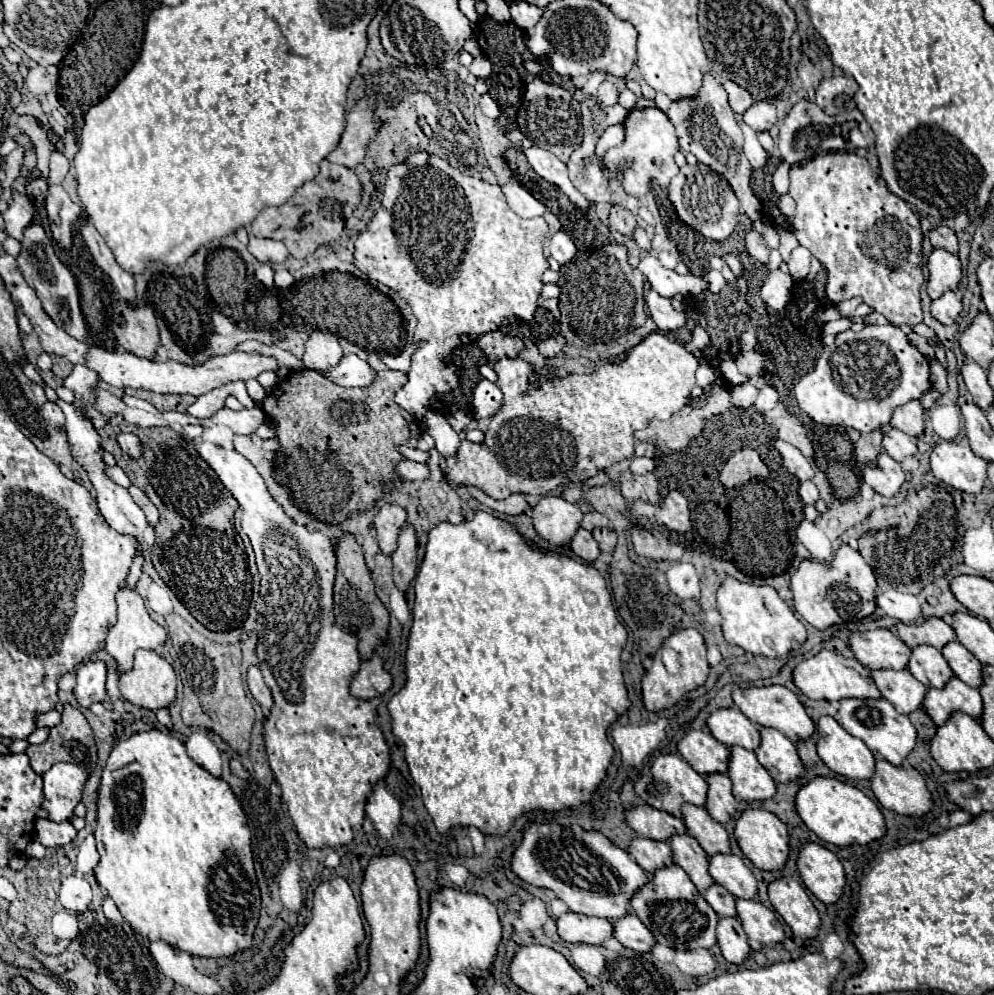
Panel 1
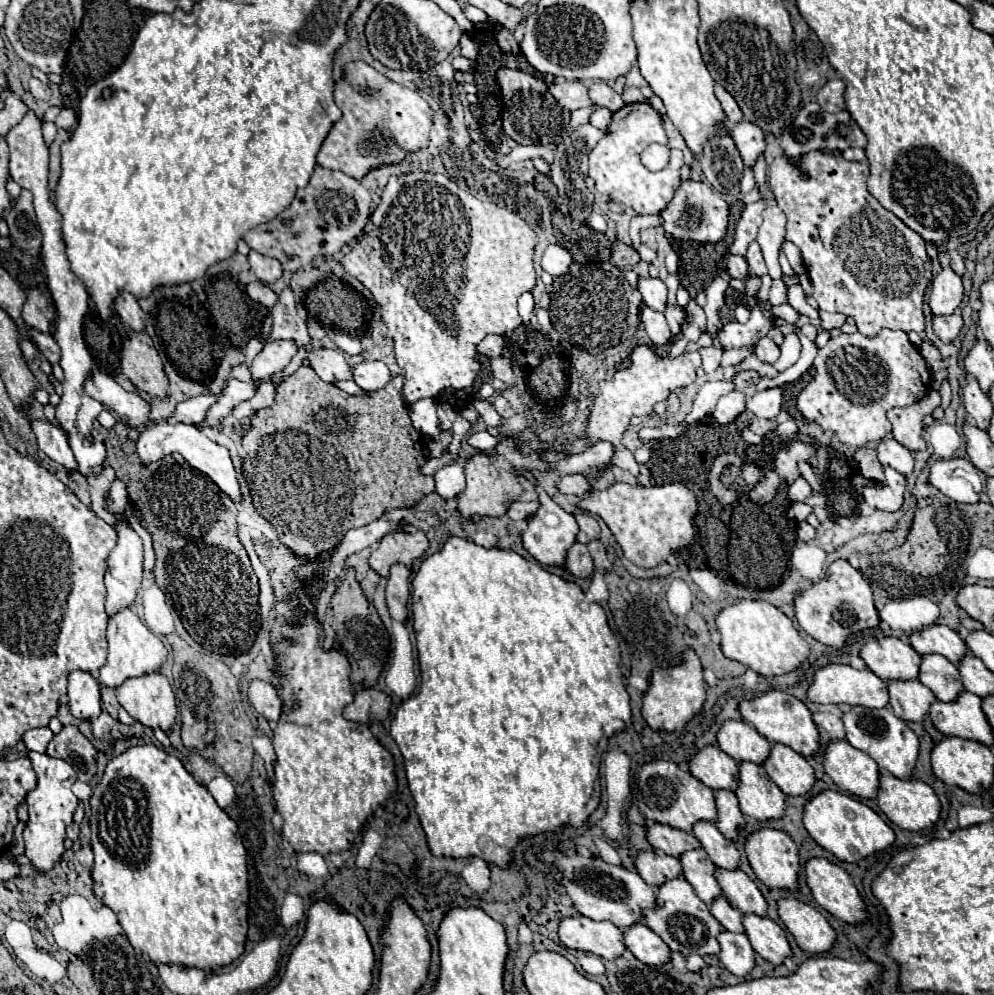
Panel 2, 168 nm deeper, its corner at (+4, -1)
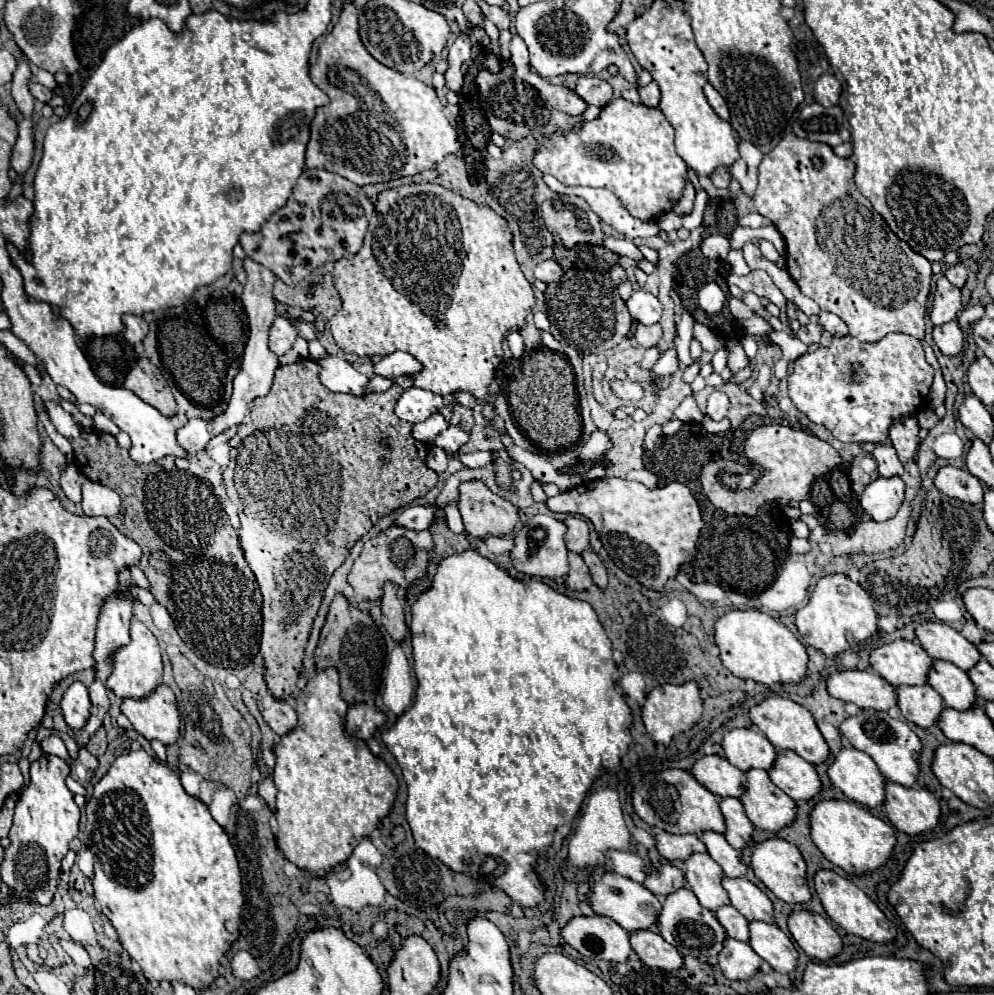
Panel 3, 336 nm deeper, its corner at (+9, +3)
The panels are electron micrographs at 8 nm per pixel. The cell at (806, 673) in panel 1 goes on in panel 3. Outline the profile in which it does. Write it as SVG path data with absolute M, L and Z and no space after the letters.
M870 669L836 671L828 675L826 689L828 689L828 695L842 701L850 701L860 709L888 711L890 707L896 705L894 687Z

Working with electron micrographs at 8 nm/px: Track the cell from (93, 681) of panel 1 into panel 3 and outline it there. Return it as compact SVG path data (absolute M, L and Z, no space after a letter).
M74 681L68 691L62 697L62 713L66 723L76 731L82 729L88 721L90 715L90 697L88 697L88 687L80 681Z

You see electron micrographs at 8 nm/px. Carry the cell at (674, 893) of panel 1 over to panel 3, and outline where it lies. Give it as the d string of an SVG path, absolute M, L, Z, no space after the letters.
M684 887L666 895L666 899L662 903L662 913L660 913L656 925L658 925L658 933L662 935L662 939L668 941L670 945L676 945L676 949L682 955L714 957L722 951L722 943L726 939L726 931L718 923L716 915L710 909L702 907L700 901L696 899L696 895Z

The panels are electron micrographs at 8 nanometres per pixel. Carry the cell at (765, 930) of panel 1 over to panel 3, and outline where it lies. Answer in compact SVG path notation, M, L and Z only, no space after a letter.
M750 921L750 945L752 949L770 963L772 969L778 973L792 973L796 969L798 953L788 939L776 925L764 921Z

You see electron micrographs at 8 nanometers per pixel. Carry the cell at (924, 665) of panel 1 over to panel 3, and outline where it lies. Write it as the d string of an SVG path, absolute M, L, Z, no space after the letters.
M934 659L928 673L928 683L940 693L948 707L964 711L964 707L972 707L972 703L976 703L974 683L970 681L968 673L948 661Z

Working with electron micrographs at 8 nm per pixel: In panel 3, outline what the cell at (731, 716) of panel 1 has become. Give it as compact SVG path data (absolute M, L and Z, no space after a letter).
M756 727L726 731L722 749L726 753L726 759L742 771L748 771L752 767L768 771L776 759L776 749Z

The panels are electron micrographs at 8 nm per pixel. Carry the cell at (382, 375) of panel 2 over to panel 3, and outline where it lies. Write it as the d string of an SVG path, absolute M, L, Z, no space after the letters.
M396 351L388 357L382 357L380 361L374 363L374 373L394 379L398 375L414 375L416 371L420 371L420 363L416 363L416 359L412 359L412 355Z

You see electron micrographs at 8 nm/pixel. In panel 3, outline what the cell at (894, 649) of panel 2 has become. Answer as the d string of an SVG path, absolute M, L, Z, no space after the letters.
M896 639L870 653L872 669L890 685L924 685L932 659L916 641Z

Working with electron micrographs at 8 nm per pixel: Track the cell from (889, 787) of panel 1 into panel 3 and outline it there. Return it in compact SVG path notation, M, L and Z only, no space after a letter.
M886 781L884 791L886 815L898 831L916 835L936 827L940 819L940 805L926 787L904 787Z

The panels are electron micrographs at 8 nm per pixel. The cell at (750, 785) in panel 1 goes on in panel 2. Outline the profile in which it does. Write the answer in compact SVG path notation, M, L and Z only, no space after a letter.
M739 765L739 787L735 791L743 815L757 821L781 819L785 815L785 795L771 781L761 765Z

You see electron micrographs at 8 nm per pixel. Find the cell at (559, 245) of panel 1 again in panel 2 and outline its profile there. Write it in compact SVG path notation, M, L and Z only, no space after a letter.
M553 243L545 249L543 257L541 257L541 267L543 271L547 271L549 275L557 277L557 275L565 275L565 271L569 271L569 265L571 265L571 255L569 251L565 251L561 245Z

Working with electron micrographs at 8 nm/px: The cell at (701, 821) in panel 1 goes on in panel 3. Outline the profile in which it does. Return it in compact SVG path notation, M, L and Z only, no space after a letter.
M702 831L700 839L706 845L708 855L722 867L726 877L742 877L746 873L746 865L740 859L740 851L730 847L722 833Z

